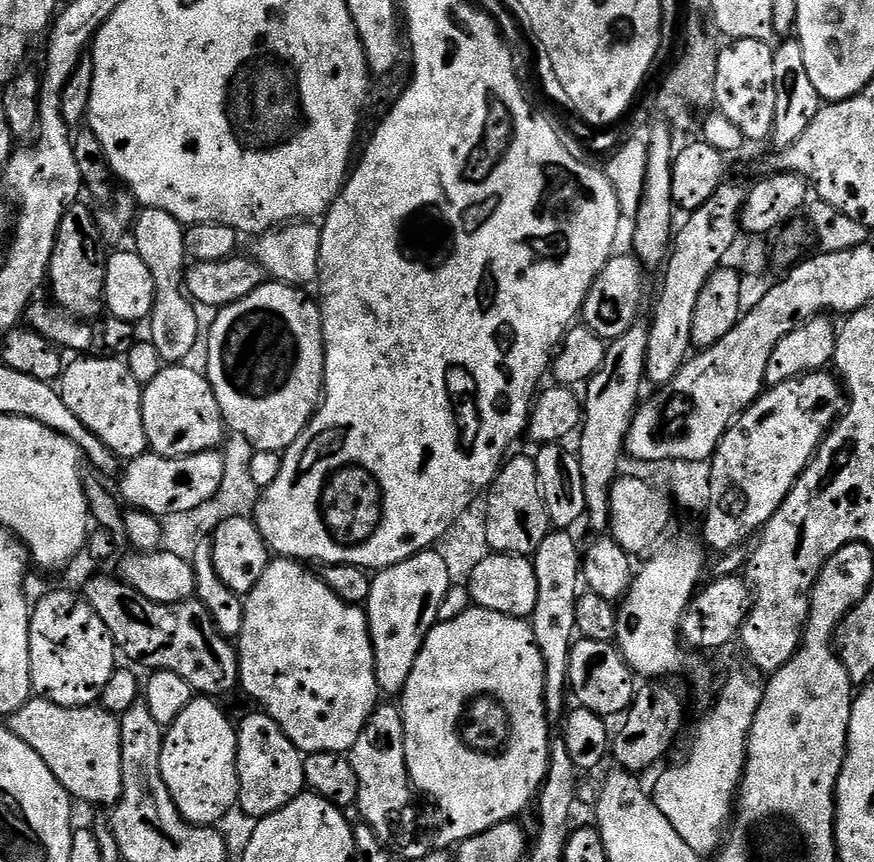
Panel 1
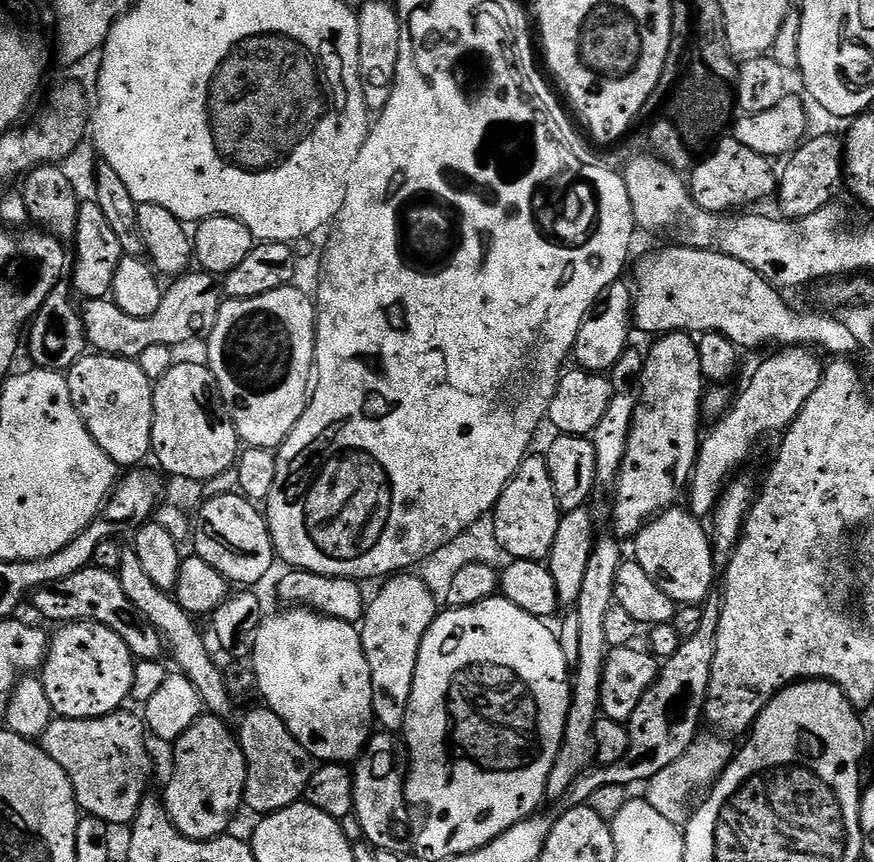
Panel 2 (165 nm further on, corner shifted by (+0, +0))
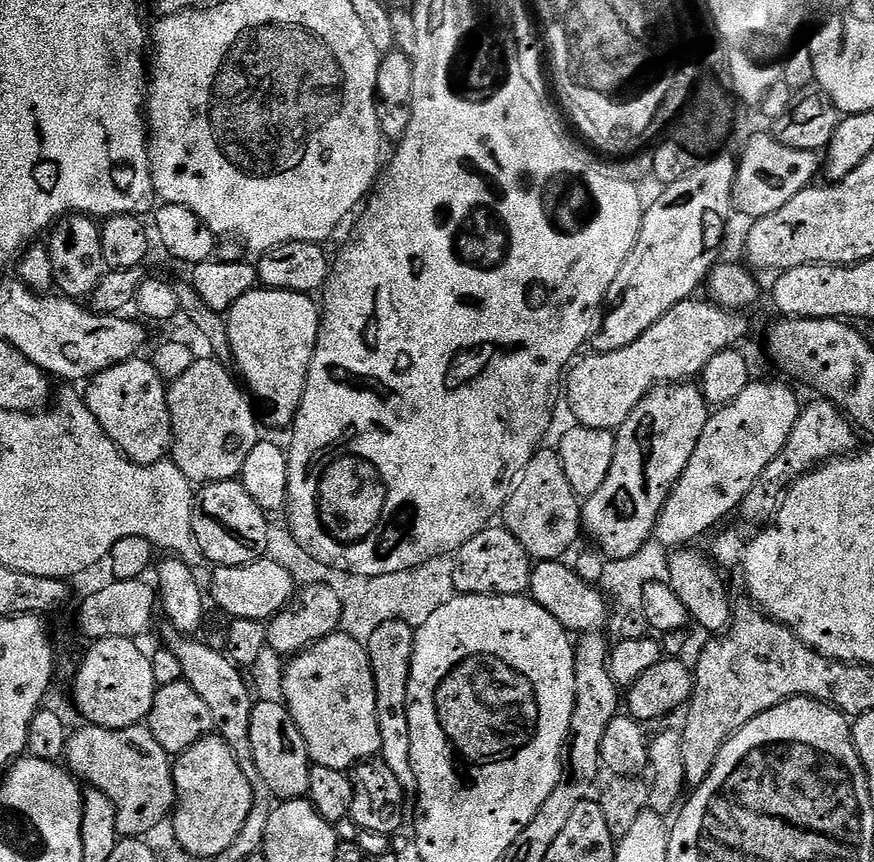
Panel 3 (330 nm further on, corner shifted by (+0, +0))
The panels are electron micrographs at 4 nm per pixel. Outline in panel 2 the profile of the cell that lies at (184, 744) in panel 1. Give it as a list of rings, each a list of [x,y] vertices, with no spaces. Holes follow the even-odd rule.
[[[201,715],[174,744],[172,777],[168,780],[168,789],[162,792],[162,799],[176,829],[192,840],[215,840],[217,836],[225,835],[234,814],[244,804],[244,783],[248,777],[244,752],[240,749],[237,733],[224,724],[225,721],[216,715]]]

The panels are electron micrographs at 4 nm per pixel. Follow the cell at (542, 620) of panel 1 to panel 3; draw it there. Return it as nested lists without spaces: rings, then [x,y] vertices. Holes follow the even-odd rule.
[[[695,383],[661,384],[648,392],[646,398],[642,398],[638,406],[634,406],[624,425],[616,429],[614,462],[610,462],[610,474],[606,474],[606,482],[602,482],[600,489],[582,504],[583,531],[592,535],[591,543],[607,559],[618,561],[629,558],[653,539],[656,523],[666,506],[666,498],[678,478],[682,478],[682,470],[686,470],[686,462],[690,462],[690,454],[694,454],[698,438],[702,438],[702,430],[706,430],[709,415],[710,405]]]

